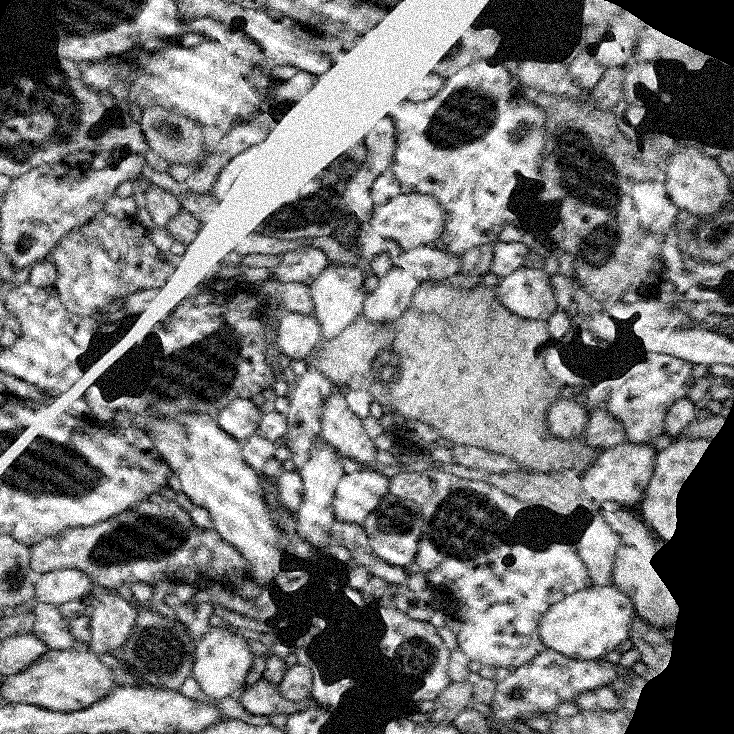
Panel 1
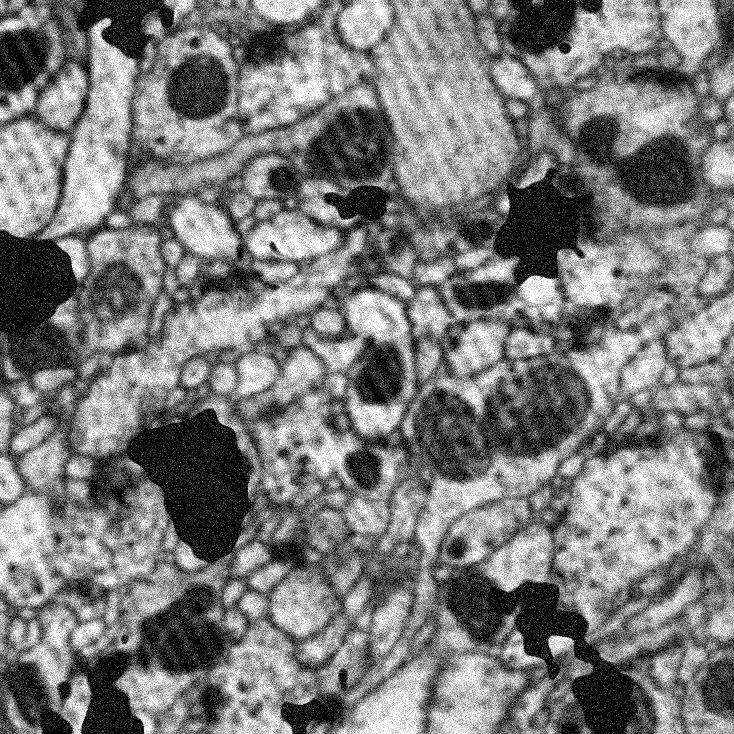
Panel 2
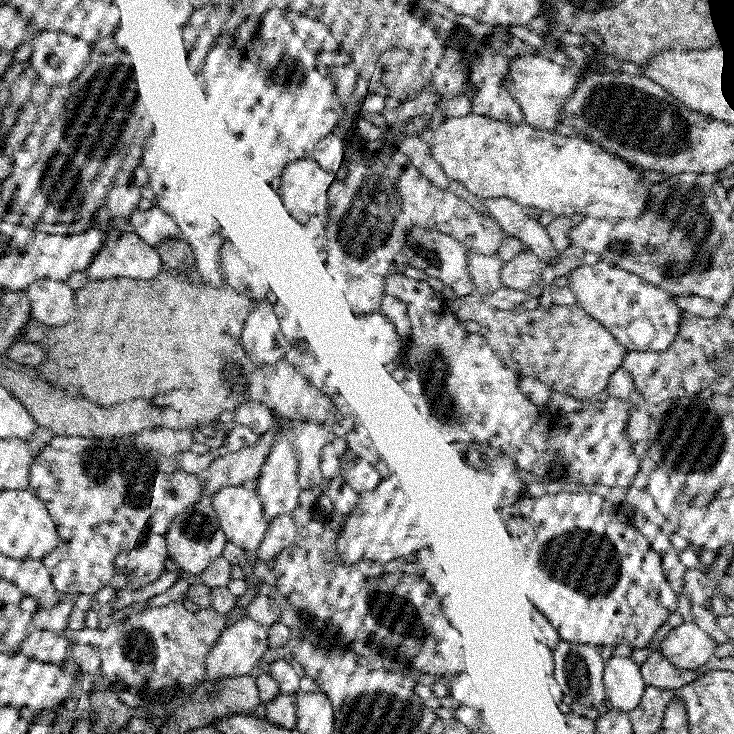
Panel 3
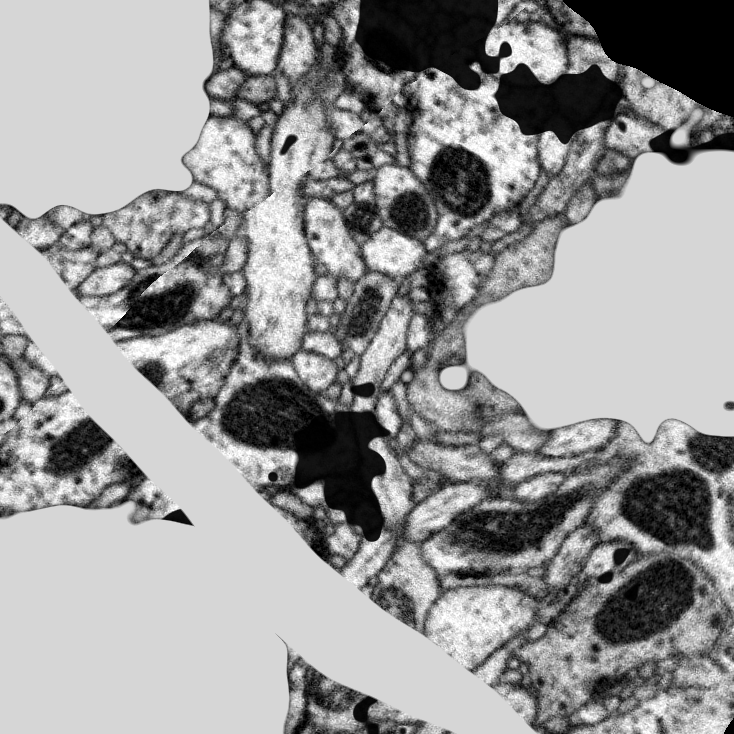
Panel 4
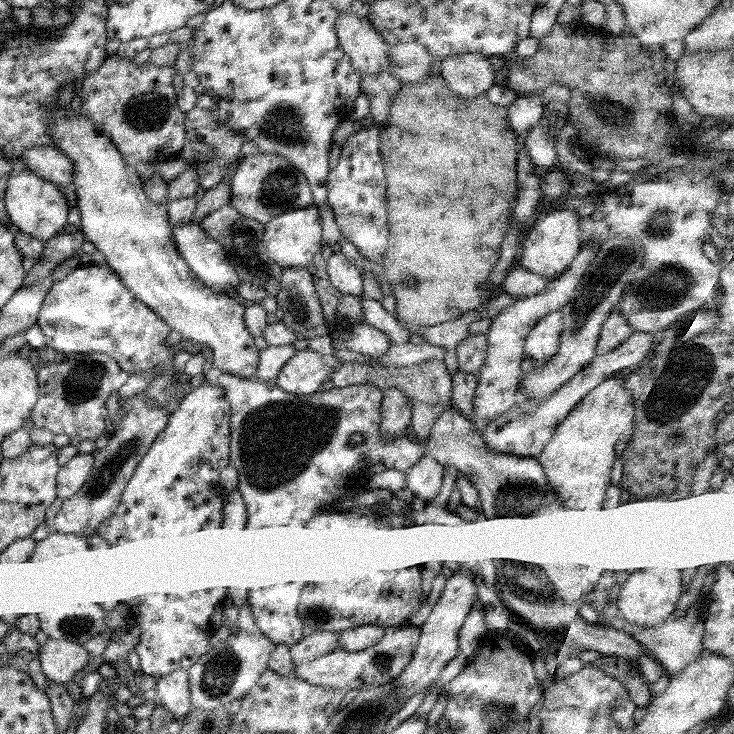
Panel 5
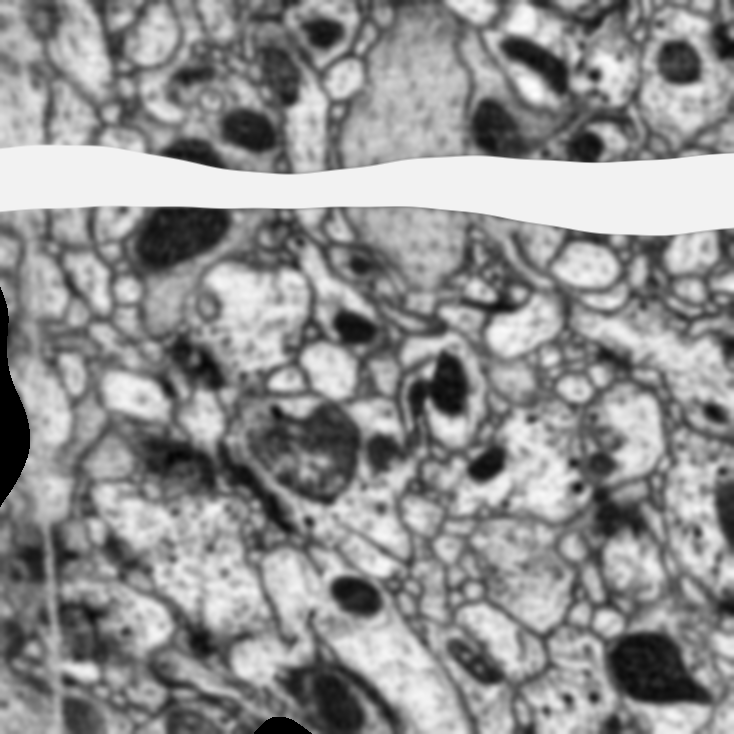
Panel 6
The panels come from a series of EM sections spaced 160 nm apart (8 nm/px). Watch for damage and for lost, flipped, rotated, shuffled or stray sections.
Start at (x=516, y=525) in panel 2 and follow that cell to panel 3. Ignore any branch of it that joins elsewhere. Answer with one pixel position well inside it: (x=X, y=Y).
(x=508, y=214)

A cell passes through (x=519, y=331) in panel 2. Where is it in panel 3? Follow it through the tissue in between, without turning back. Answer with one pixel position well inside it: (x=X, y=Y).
(x=330, y=155)

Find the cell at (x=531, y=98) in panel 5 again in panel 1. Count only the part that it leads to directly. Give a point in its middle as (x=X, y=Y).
(x=528, y=293)

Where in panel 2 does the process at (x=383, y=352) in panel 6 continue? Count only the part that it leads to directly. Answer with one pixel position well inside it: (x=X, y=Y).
(x=427, y=354)

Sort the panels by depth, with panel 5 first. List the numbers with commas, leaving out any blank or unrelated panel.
5, 4, 1, 3, 6, 2

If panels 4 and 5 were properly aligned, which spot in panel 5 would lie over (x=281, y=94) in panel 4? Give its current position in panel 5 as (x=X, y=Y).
(x=91, y=225)

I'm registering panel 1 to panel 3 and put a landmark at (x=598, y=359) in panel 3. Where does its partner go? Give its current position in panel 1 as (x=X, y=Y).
(x=67, y=262)

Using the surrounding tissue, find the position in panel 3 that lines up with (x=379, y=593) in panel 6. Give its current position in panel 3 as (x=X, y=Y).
(x=542, y=203)

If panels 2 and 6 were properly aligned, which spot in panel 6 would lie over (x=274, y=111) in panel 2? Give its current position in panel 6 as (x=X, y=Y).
(x=601, y=79)

